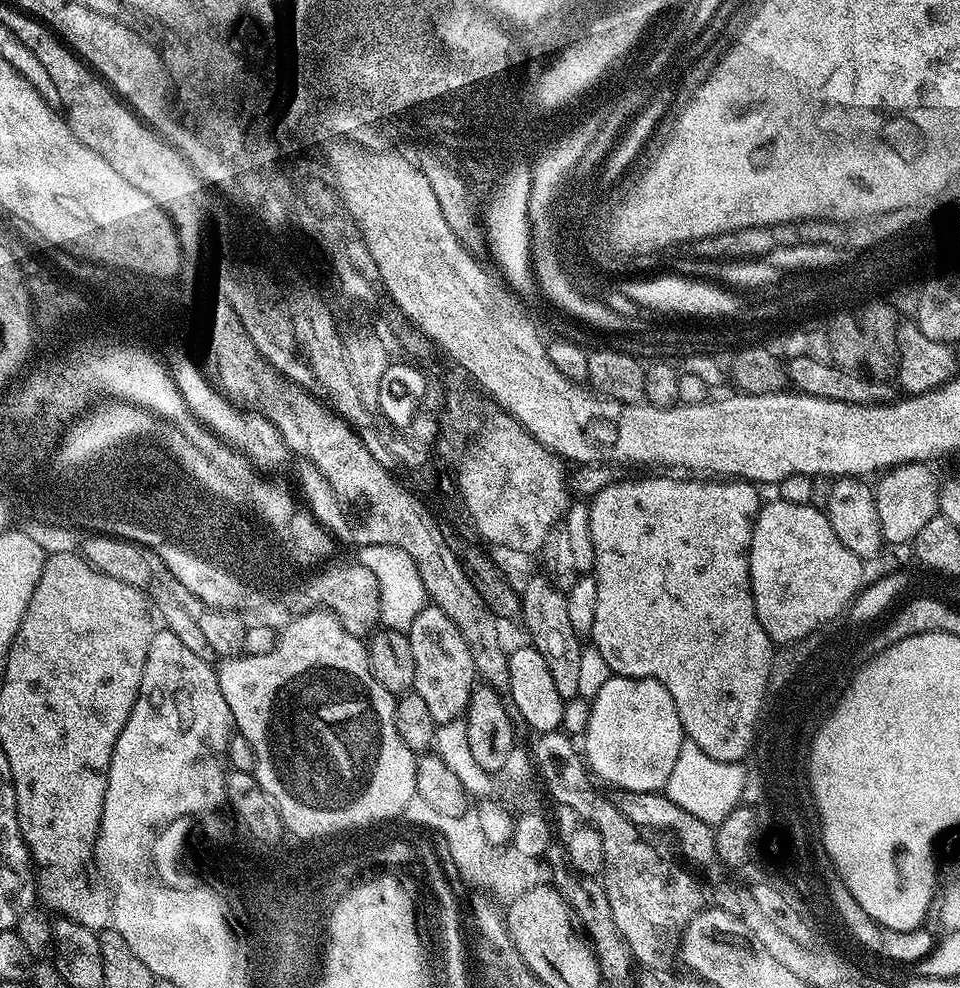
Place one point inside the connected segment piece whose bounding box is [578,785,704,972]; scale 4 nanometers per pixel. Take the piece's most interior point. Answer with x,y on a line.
652,903

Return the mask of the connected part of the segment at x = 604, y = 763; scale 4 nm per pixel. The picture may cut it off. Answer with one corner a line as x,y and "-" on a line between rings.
612,674
590,703
592,713
588,729
582,733
582,756
591,775
596,775
604,784
613,784
620,792
661,791
668,783
670,770
674,770
674,762
678,762
678,750
686,739
670,690
657,680

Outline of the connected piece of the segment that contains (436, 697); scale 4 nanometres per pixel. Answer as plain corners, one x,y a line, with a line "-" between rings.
427,606
420,613
411,617
406,629
410,642
410,654
414,654
414,682
413,689
426,702
430,710
430,718
437,724
445,724
451,720
459,720
468,710
468,699
472,696
472,689
477,683
474,658
470,654
470,646
466,646
466,638
446,618
440,608

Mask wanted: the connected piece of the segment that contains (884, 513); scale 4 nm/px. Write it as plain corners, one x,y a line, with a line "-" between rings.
924,462
901,464
885,471
880,481
875,481
874,495
880,519
880,529
885,541
891,544
904,544
915,541
917,534
940,512
941,481

